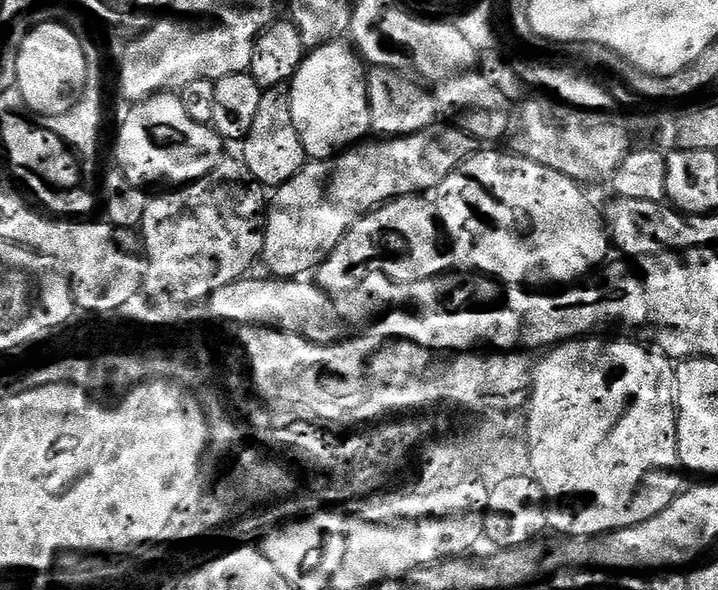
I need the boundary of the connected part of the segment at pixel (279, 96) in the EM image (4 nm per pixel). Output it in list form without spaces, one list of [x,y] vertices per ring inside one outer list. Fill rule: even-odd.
[[[277,86],[262,91],[262,102],[258,102],[258,114],[254,117],[254,126],[250,126],[250,134],[242,141],[242,159],[250,174],[260,183],[275,190],[284,184],[306,163],[304,147],[298,138],[298,130],[294,130],[294,118],[290,114],[290,98],[288,88]]]

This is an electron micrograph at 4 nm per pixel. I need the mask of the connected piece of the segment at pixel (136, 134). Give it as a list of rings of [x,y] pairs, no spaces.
[[[161,94],[148,100],[139,101],[128,112],[128,117],[120,124],[120,133],[116,136],[116,160],[118,171],[129,184],[144,190],[147,184],[164,184],[160,186],[183,186],[193,180],[201,180],[211,168],[215,168],[222,159],[220,135],[207,124],[194,122],[183,108],[179,95]]]

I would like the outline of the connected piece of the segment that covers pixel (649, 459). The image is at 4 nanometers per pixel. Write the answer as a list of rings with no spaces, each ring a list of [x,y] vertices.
[[[581,338],[557,344],[551,350],[545,351],[541,360],[535,361],[531,371],[530,391],[527,393],[526,404],[528,429],[526,447],[528,446],[528,468],[533,480],[538,482],[544,491],[547,501],[548,528],[551,531],[561,532],[564,538],[595,538],[606,532],[616,532],[620,528],[638,526],[654,514],[666,510],[670,502],[679,496],[682,491],[680,476],[680,455],[676,441],[676,370],[673,361],[659,350],[651,347],[643,348],[640,344],[631,344],[628,340],[596,340],[600,338]]]

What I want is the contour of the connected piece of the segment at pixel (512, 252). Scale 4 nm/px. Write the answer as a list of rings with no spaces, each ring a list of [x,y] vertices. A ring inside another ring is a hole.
[[[478,150],[466,162],[462,162],[454,171],[443,180],[434,190],[434,207],[436,218],[446,237],[447,247],[450,249],[450,256],[456,259],[457,269],[467,270],[472,274],[479,274],[485,278],[491,278],[505,286],[572,286],[583,281],[587,272],[592,272],[608,256],[610,244],[606,239],[606,229],[602,219],[602,212],[599,207],[588,201],[588,196],[583,187],[575,180],[566,178],[566,174],[558,174],[558,170],[550,170],[538,162],[534,162],[529,156],[522,156],[508,152],[484,152]]]

